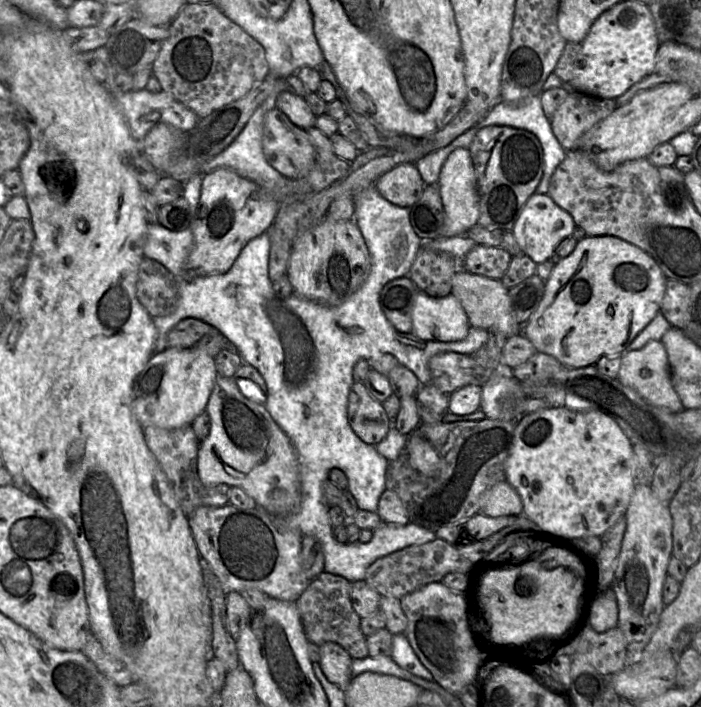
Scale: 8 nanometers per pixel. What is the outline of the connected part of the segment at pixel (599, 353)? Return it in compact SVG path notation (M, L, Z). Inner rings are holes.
M587 236L579 241L575 250L566 258L558 262L546 281L545 293L535 313L523 327L522 334L534 345L537 352L555 357L568 368L585 368L594 366L603 356L623 354L634 338L661 311L662 300L666 292L667 277L655 260L639 247L615 236Z

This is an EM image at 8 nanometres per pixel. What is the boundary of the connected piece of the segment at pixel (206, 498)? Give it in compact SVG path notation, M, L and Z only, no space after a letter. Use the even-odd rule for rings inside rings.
M150 425L143 430L147 447L171 483L175 497L187 517L201 506L221 507L229 503L228 491L230 487L228 485L205 486L199 478L198 451L200 441L191 425L175 429L164 429Z

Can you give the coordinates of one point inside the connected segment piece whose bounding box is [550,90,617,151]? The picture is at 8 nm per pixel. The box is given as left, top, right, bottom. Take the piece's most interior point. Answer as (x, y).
(579, 112)

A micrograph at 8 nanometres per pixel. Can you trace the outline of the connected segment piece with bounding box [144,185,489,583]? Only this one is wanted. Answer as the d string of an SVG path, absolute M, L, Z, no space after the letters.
M374 185L360 191L354 198L355 202L355 215L354 215L354 221L358 225L363 238L366 242L366 245L368 247L369 253L370 253L370 262L371 262L371 267L370 267L370 272L364 283L361 285L361 287L344 303L342 303L339 306L328 306L316 301L308 300L305 299L295 293L293 293L290 297L288 298L279 298L273 287L273 283L269 278L269 257L270 257L270 248L271 248L271 243L270 243L270 234L269 231L261 234L260 236L252 239L241 251L239 257L237 260L234 262L233 266L231 269L224 273L224 274L217 274L217 275L210 275L210 276L202 276L202 277L196 277L193 279L189 279L186 276L186 271L185 271L185 266L186 262L188 259L188 256L192 250L193 243L194 243L194 236L191 228L182 230L182 231L171 231L164 227L162 224L154 223L150 224L148 223L148 229L147 229L147 239L146 243L144 246L144 255L145 257L148 257L150 259L154 259L159 261L161 264L163 264L176 278L178 287L179 287L179 297L178 297L178 303L176 306L176 309L167 316L159 316L159 317L153 317L153 322L156 326L157 329L157 339L155 343L155 351L154 353L160 353L163 350L167 348L167 336L170 330L172 330L173 327L175 327L181 320L186 319L186 318L196 318L199 320L202 320L206 322L207 324L211 325L214 327L221 335L223 335L226 340L230 341L236 348L238 353L240 354L244 364L248 364L250 366L253 366L258 370L258 372L261 374L263 377L266 386L267 386L267 391L268 391L268 399L267 402L265 403L265 408L269 412L270 416L272 419L278 424L278 426L283 430L283 432L289 437L291 440L296 453L298 455L299 459L299 466L300 466L300 484L301 484L301 505L300 509L297 513L293 513L287 517L274 517L276 518L276 521L280 522L281 525L290 528L290 529L295 529L298 530L303 536L306 535L311 535L314 536L315 538L318 539L318 541L321 544L322 551L325 557L325 564L324 564L324 569L323 571L341 576L348 580L349 582L356 582L359 580L364 580L365 575L366 575L366 570L367 568L375 562L377 559L384 557L386 555L389 555L395 551L404 549L408 546L412 545L421 545L425 544L427 542L434 541L437 537L435 535L435 532L430 531L424 527L418 526L414 523L409 522L406 525L399 526L399 525L391 525L386 522L383 522L373 530L373 535L372 539L368 543L361 543L359 541L356 541L354 543L339 543L337 542L332 535L332 526L329 520L329 515L328 515L328 509L329 507L326 505L325 500L324 500L324 494L323 494L323 487L325 482L329 479L329 473L333 468L338 468L344 472L344 474L347 477L348 480L348 491L352 494L354 499L356 500L357 506L360 510L366 510L369 512L377 512L378 510L378 503L380 500L381 495L383 492L386 490L386 472L388 469L389 461L384 458L382 455L378 453L376 450L376 447L373 445L366 444L363 442L353 431L351 428L348 418L347 418L347 413L348 413L348 398L350 394L351 387L354 383L353 380L353 368L355 364L361 360L361 359L366 359L366 360L371 360L371 359L376 359L384 354L391 354L393 355L399 362L399 364L404 365L407 367L409 370L411 370L415 376L417 377L420 385L429 385L431 384L431 374L430 370L428 367L428 362L436 354L439 353L444 353L444 352L454 352L454 353L460 353L460 354L466 354L466 355L473 355L479 348L481 348L483 345L485 345L489 339L488 331L485 329L481 328L475 328L471 327L468 335L460 341L454 341L454 342L439 342L439 341L431 341L431 340L423 340L416 335L414 335L412 332L411 333L402 333L399 332L391 323L390 321L386 318L381 306L380 306L380 294L384 286L389 283L390 281L408 276L410 273L410 270L416 260L416 257L421 249L422 246L429 247L435 251L438 252L444 252L447 253L451 256L453 256L456 260L460 260L461 262L461 269L462 269L462 263L466 255L477 245L474 240L469 238L467 235L463 236L455 236L455 237L439 237L437 239L433 239L431 241L423 241L421 238L415 233L411 221L410 221L410 209L409 208L404 208L404 207L399 207L397 205L392 204L388 200L386 200L375 188Z

